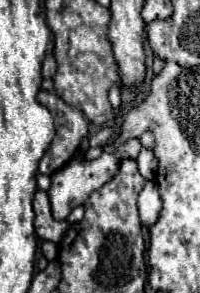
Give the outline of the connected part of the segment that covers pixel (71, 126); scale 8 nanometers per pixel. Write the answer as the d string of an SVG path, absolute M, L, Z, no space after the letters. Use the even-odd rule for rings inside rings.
M41 90L37 100L51 112L55 124L55 138L39 162L39 172L51 176L61 170L75 154L81 140L87 136L87 120L81 110L65 104L57 94Z

